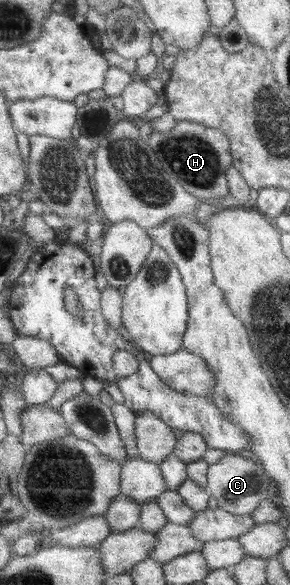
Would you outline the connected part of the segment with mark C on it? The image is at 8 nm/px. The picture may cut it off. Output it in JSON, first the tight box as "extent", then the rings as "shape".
{"extent":[203,452,272,515],"shape":[[[225,452],[219,461],[207,465],[203,490],[216,500],[221,510],[231,514],[249,515],[255,510],[260,500],[271,496],[272,488],[272,480],[265,474],[261,465],[240,455]]]}

